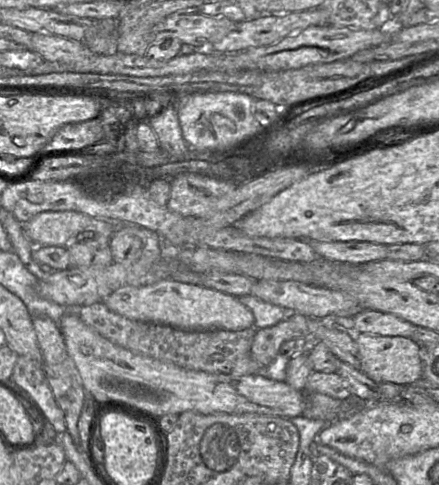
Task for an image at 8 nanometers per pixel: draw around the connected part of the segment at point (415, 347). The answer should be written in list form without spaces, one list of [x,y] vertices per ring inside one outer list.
[[[357,334],[355,342],[361,358],[361,372],[376,384],[394,383],[410,385],[423,378],[423,366],[419,356],[420,345],[402,336]]]

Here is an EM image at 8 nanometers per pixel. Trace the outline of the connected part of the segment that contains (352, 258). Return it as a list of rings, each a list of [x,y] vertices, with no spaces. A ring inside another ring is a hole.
[[[306,241],[319,255],[320,259],[336,263],[362,265],[387,259],[388,246],[366,241],[321,242]]]

